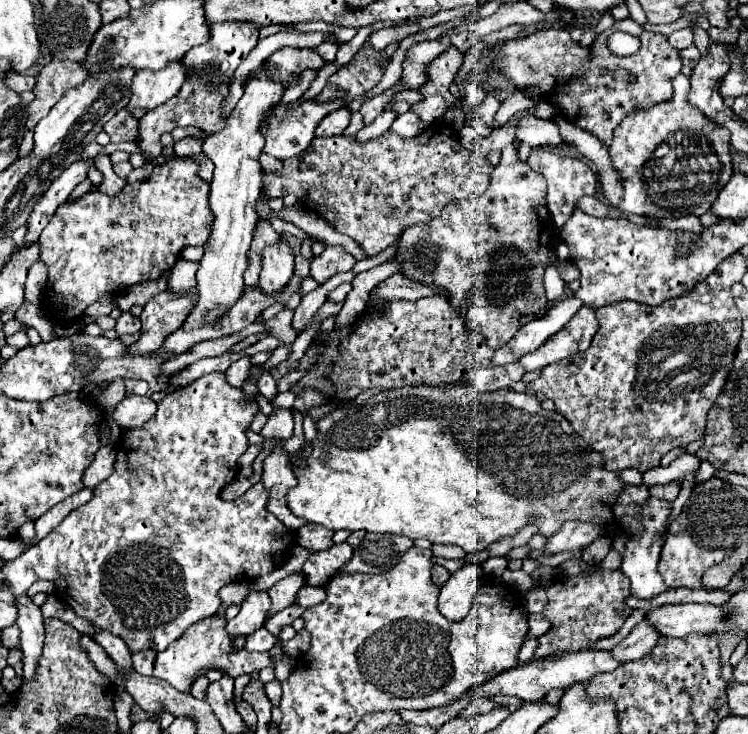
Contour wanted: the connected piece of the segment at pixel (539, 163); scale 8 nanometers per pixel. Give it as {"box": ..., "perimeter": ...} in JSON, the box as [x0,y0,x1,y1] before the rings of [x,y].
{"box":[528,148,598,228],"perimeter":[[[532,148],[530,156],[528,156],[528,166],[536,172],[540,172],[546,180],[548,180],[548,210],[550,210],[550,216],[554,220],[554,224],[558,228],[564,226],[564,222],[572,216],[574,208],[576,208],[576,202],[582,198],[582,196],[596,196],[596,186],[598,186],[598,180],[594,176],[594,172],[578,158],[570,158],[570,156],[558,156],[546,148]]]}

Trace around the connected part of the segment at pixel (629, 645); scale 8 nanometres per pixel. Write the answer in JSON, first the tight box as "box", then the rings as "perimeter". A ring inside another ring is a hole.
{"box":[610,622,658,662],"perimeter":[[[640,622],[638,626],[632,628],[632,632],[610,650],[612,658],[622,662],[630,662],[630,660],[638,660],[642,656],[646,656],[654,644],[658,640],[658,632],[654,632],[654,628],[650,628],[650,624]]]}

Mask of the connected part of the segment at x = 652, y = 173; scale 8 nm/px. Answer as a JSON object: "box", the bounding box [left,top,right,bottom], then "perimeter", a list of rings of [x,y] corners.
{"box":[610,74,732,218],"perimeter":[[[678,74],[672,86],[672,100],[658,108],[650,108],[650,112],[636,112],[634,116],[628,116],[618,126],[618,132],[614,132],[610,158],[614,170],[622,176],[624,196],[616,206],[622,214],[652,218],[678,218],[682,214],[702,216],[710,210],[710,204],[732,176],[730,132],[710,124],[702,112],[686,104],[690,82],[684,74]]]}

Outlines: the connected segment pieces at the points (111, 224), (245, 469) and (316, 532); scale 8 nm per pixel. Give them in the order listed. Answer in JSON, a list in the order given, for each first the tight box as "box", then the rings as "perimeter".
[{"box":[38,160,210,320],"perimeter":[[[170,160],[168,164],[156,166],[148,180],[126,184],[116,198],[108,198],[96,190],[84,194],[72,204],[64,202],[56,210],[38,240],[42,246],[40,258],[48,262],[48,302],[58,316],[64,320],[78,320],[102,294],[116,294],[128,286],[156,280],[166,272],[166,268],[174,266],[186,246],[202,246],[206,242],[210,234],[210,182],[202,180],[198,170],[200,164],[196,160]]]},{"box":[238,446,258,478],"perimeter":[[[248,446],[248,450],[238,460],[238,468],[246,478],[252,474],[252,462],[254,462],[256,456],[258,456],[258,448],[256,446]]]},{"box":[296,524,334,550],"perimeter":[[[304,524],[296,532],[296,542],[310,550],[324,550],[324,548],[332,546],[332,536],[334,536],[334,532],[322,528],[318,524]]]}]

